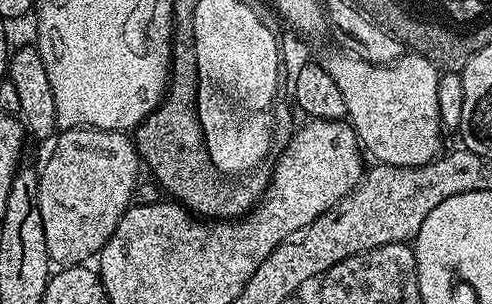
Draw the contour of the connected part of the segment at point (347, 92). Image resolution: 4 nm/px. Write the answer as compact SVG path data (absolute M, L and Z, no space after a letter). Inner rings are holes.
M335 52L322 59L322 65L330 76L334 76L334 84L342 92L342 100L346 100L347 121L356 132L361 147L376 157L377 163L386 166L425 166L441 153L440 109L438 108L438 80L441 71L420 54L405 53L397 62L387 66L375 66L363 62L347 52Z

